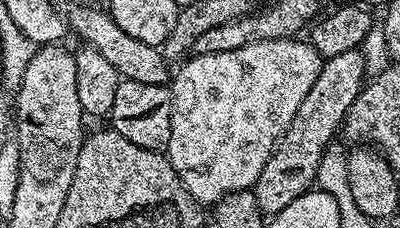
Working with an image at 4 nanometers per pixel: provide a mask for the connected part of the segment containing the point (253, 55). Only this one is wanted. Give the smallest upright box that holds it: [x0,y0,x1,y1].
[167,38,323,206]

